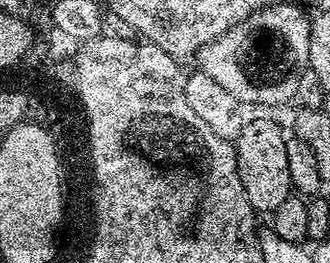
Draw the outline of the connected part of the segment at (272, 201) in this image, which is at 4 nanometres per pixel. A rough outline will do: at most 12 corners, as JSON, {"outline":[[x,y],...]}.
{"outline":[[245,120],[234,142],[238,175],[257,214],[294,190],[286,133]]}

